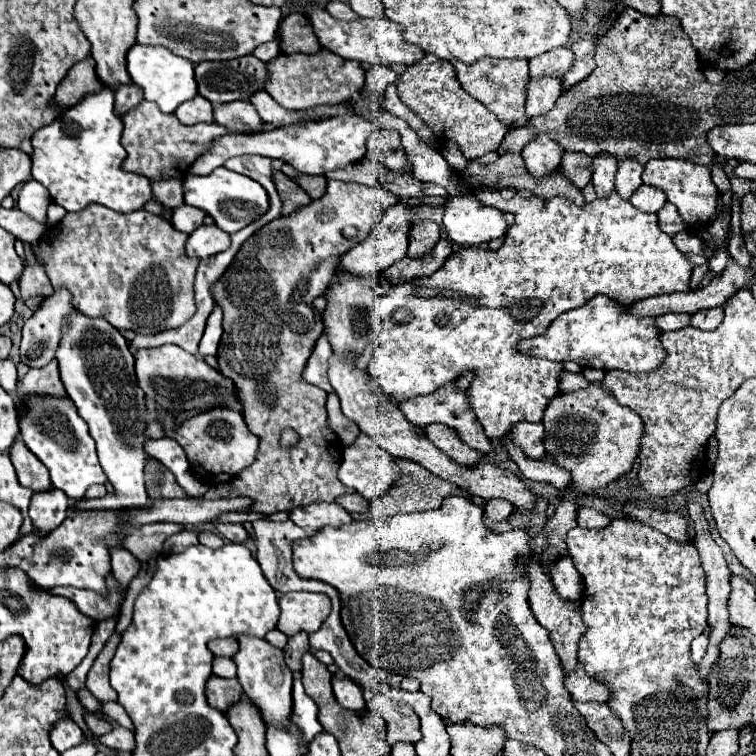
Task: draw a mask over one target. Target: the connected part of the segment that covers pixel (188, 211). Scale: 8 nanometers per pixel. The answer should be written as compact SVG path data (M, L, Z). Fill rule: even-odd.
M181 205L181 207L175 207L171 211L171 223L181 233L195 231L197 227L203 225L203 219L205 219L205 213L203 211L197 211L197 207Z

